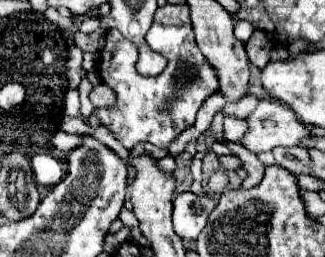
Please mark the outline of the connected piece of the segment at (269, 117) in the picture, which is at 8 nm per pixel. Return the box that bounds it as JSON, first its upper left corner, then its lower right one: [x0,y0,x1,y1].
[239,99,309,155]

